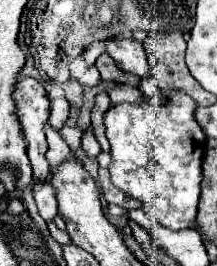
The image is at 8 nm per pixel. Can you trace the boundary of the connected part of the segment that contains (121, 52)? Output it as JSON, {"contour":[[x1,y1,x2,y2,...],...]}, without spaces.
{"contour":[[114,38,106,42,94,42,92,46,86,48,84,62,88,66,94,66,96,58,102,52,108,52,114,58,116,66,128,74,134,74,138,78,150,76,150,66,148,66,148,58,146,58,146,50,142,42,134,38]]}

